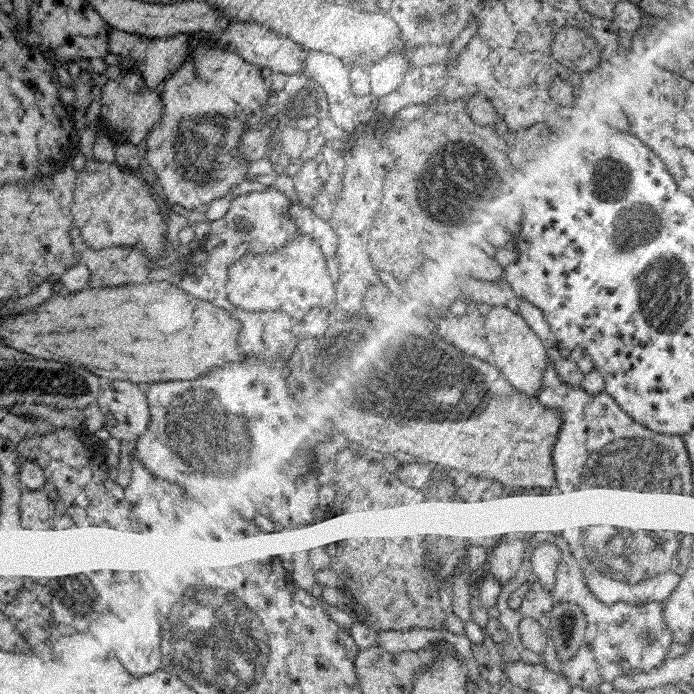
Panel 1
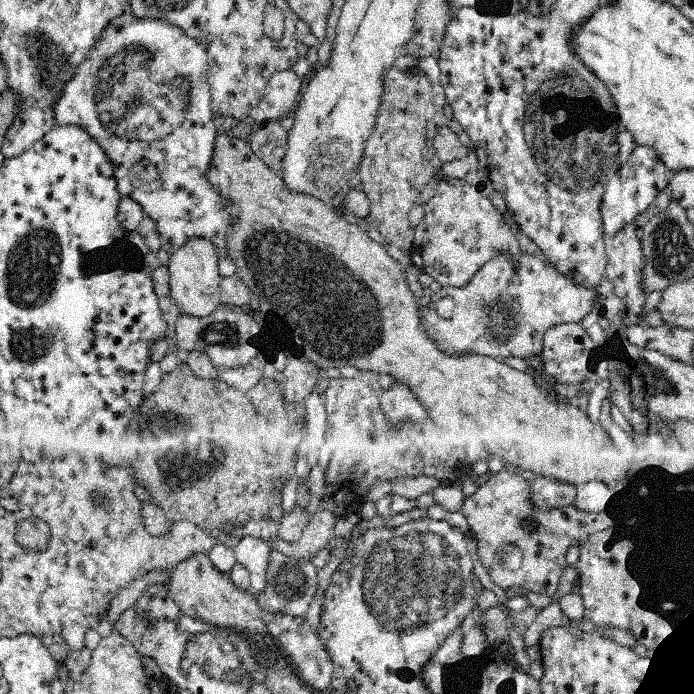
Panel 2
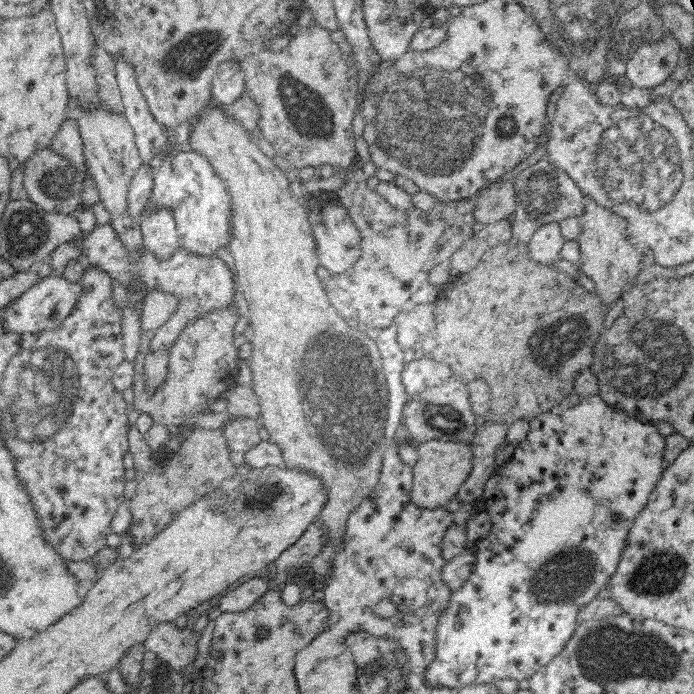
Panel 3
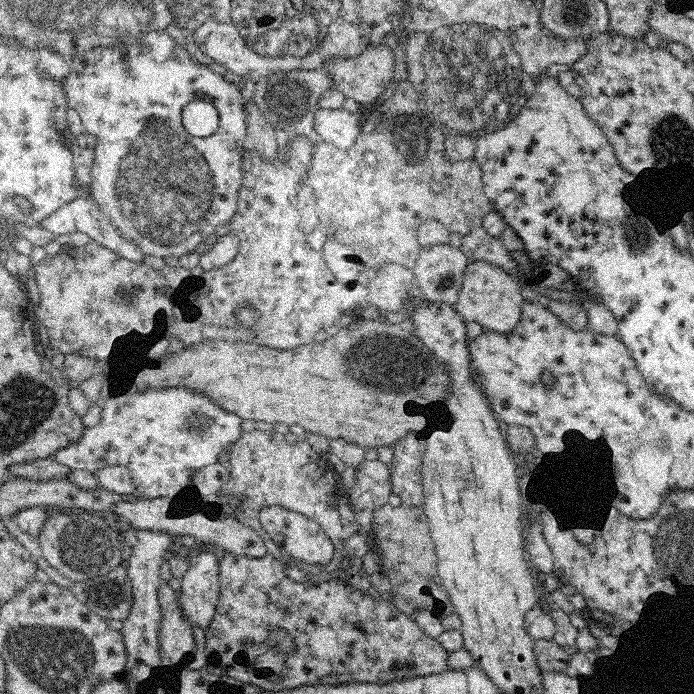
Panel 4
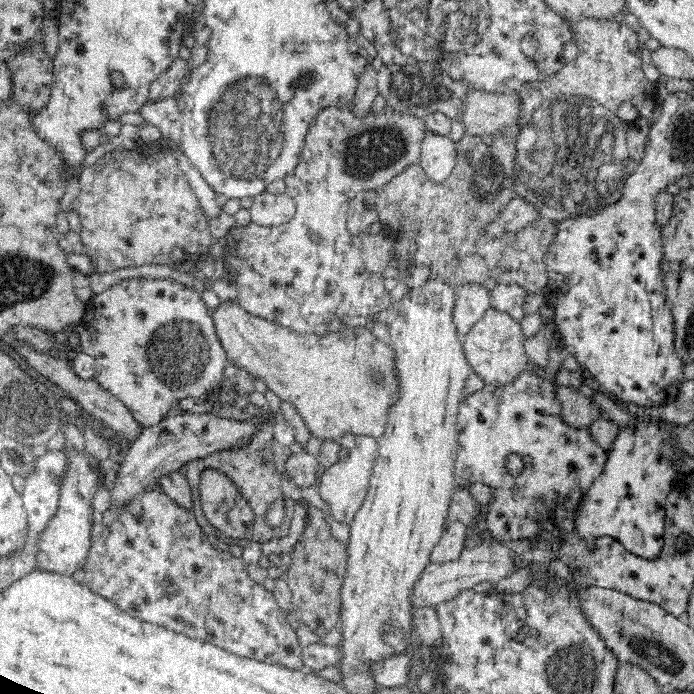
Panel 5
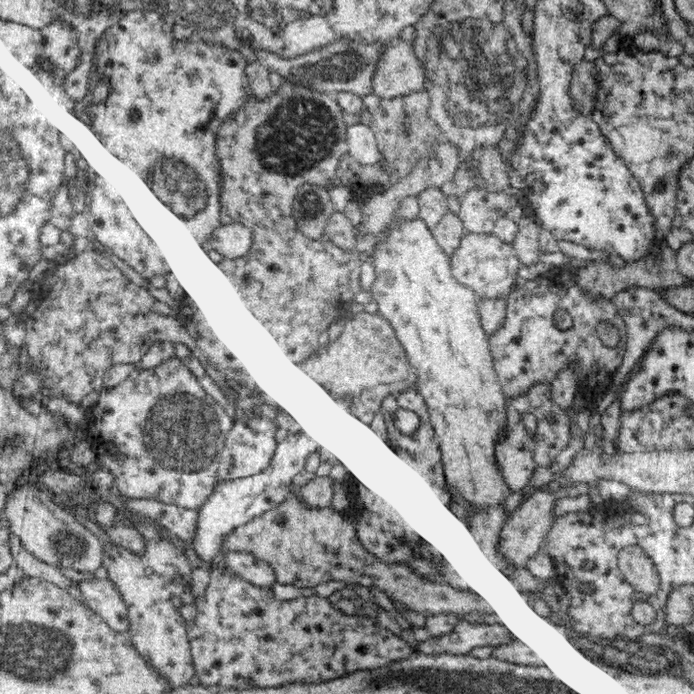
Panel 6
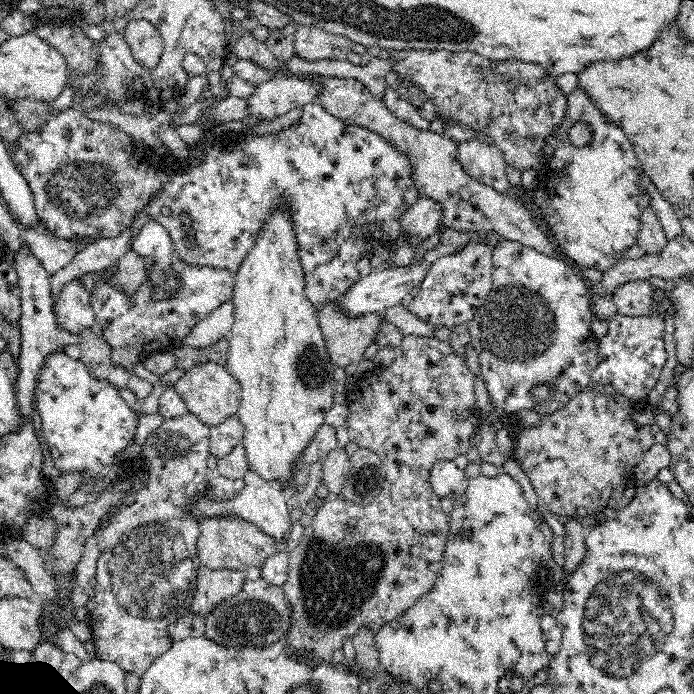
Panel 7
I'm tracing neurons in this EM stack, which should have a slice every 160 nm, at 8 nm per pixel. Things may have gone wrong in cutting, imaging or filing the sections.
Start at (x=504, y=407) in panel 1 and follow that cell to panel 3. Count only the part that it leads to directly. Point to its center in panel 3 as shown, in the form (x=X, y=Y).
(x=320, y=386)

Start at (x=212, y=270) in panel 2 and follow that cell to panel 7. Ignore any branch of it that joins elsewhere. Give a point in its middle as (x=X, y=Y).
(x=209, y=391)

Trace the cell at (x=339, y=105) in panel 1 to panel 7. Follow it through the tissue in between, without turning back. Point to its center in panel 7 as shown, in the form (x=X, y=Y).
(x=262, y=502)

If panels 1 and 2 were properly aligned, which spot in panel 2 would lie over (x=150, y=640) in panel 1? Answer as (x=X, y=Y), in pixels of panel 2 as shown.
(x=631, y=157)

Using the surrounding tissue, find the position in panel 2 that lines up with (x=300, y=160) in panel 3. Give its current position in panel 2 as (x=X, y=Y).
(x=497, y=477)

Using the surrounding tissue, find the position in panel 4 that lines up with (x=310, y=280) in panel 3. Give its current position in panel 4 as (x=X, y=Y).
(x=271, y=356)

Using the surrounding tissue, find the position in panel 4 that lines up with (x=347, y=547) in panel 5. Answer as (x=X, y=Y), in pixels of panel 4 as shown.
(x=431, y=528)

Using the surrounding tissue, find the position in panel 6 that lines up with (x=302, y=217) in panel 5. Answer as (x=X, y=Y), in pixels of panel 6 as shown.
(x=265, y=235)

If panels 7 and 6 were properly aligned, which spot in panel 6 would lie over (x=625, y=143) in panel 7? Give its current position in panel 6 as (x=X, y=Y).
(x=131, y=632)

